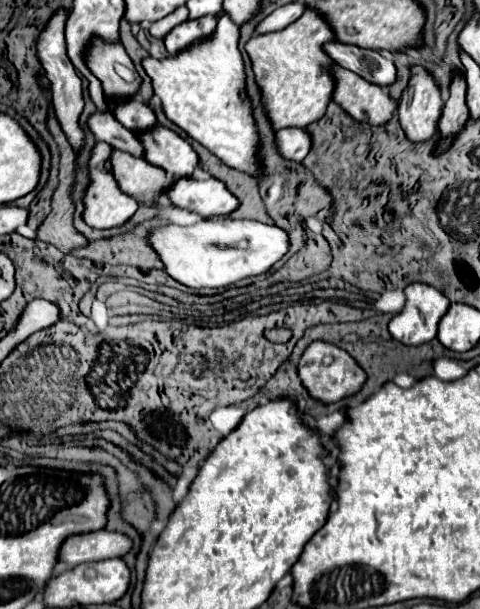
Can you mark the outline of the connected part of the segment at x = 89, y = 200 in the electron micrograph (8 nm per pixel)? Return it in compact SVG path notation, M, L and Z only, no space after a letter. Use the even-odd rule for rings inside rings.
M98 141L94 151L92 151L92 159L90 159L90 179L92 179L92 185L88 187L86 191L86 197L84 197L84 221L90 225L90 227L96 227L96 229L110 229L110 227L120 227L124 223L128 223L132 219L132 215L136 213L138 209L138 203L136 199L132 199L130 195L122 193L122 189L118 187L116 179L114 179L114 173L110 169L110 155L112 155L112 147L104 141Z

